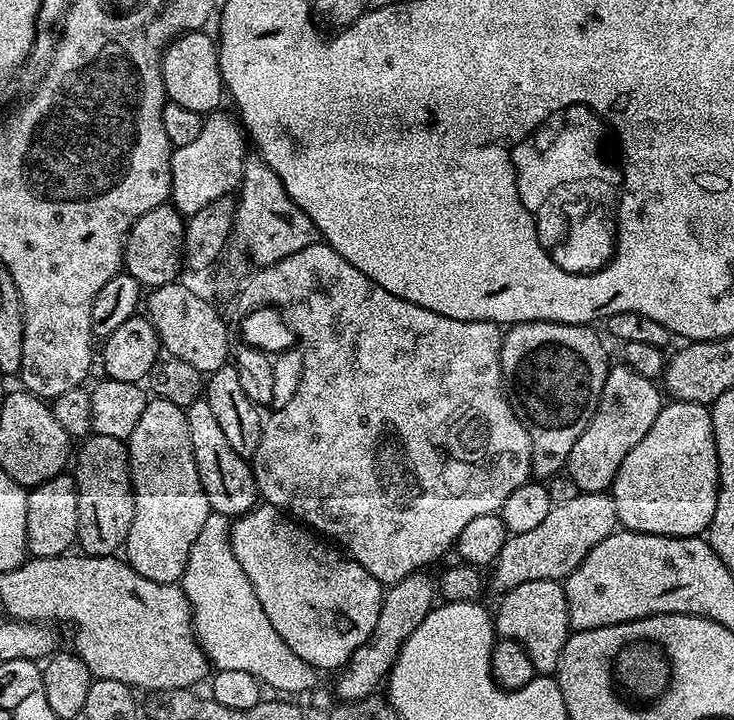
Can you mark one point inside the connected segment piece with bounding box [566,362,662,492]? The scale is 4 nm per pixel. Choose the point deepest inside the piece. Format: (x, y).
(628, 404)

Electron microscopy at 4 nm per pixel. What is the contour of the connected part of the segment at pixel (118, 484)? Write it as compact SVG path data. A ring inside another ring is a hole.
M95 434L83 441L80 453L75 453L76 493L78 494L78 534L76 544L81 553L90 556L116 556L130 534L130 522L134 522L134 494L132 493L132 471L128 469L128 446L118 438L106 438Z

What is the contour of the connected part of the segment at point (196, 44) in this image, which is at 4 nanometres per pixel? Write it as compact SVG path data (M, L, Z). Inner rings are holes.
M207 31L184 32L176 37L164 50L162 78L164 94L171 103L186 106L186 110L194 110L201 114L209 114L226 96L224 79L220 73L220 53L215 39L207 36Z

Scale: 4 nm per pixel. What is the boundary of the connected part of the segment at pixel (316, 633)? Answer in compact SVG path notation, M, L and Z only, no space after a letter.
M257 503L246 514L235 517L231 521L229 538L234 557L238 558L239 565L249 576L262 610L290 650L316 670L343 668L354 650L370 638L378 622L385 593L380 583L358 561L317 538L307 527L289 518L273 504Z

